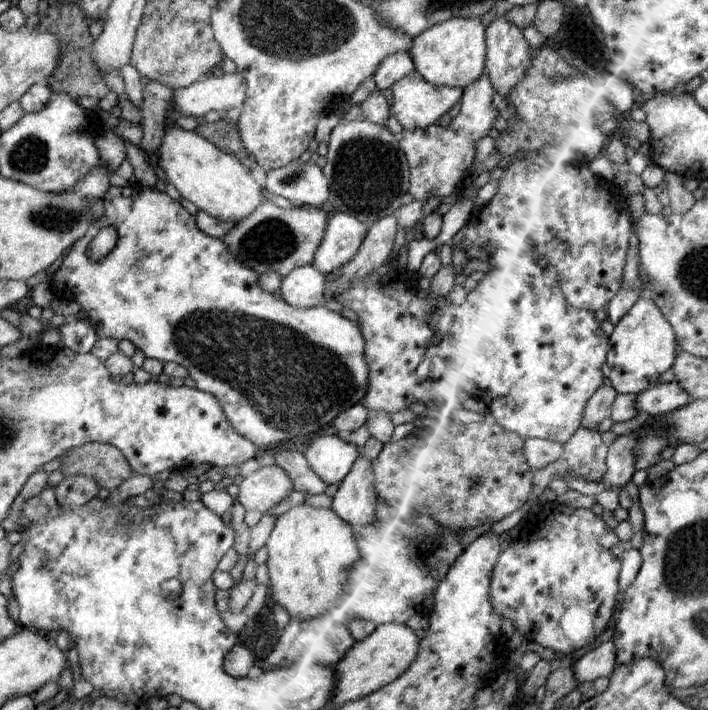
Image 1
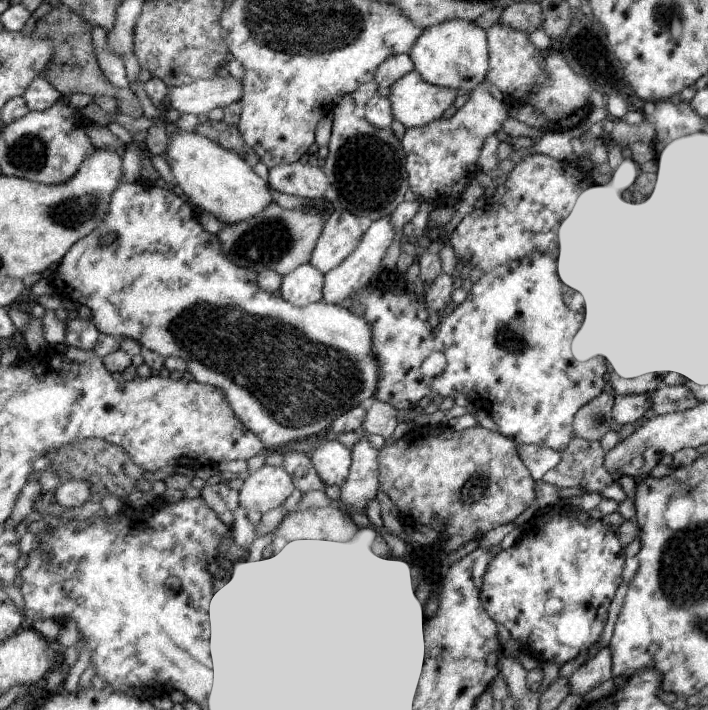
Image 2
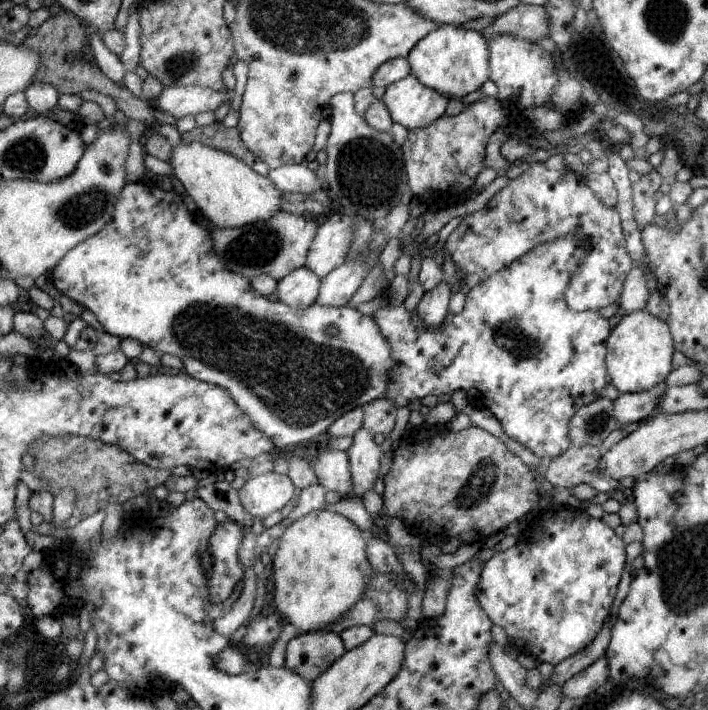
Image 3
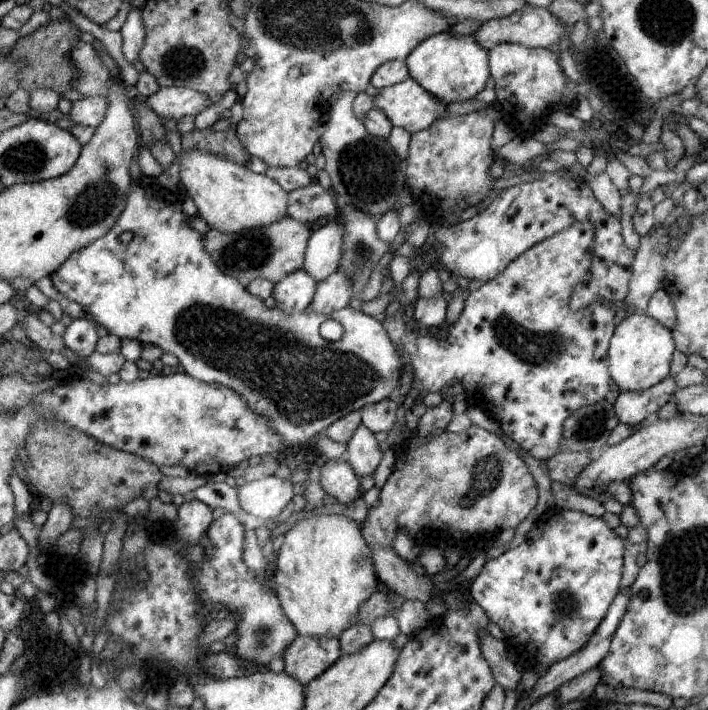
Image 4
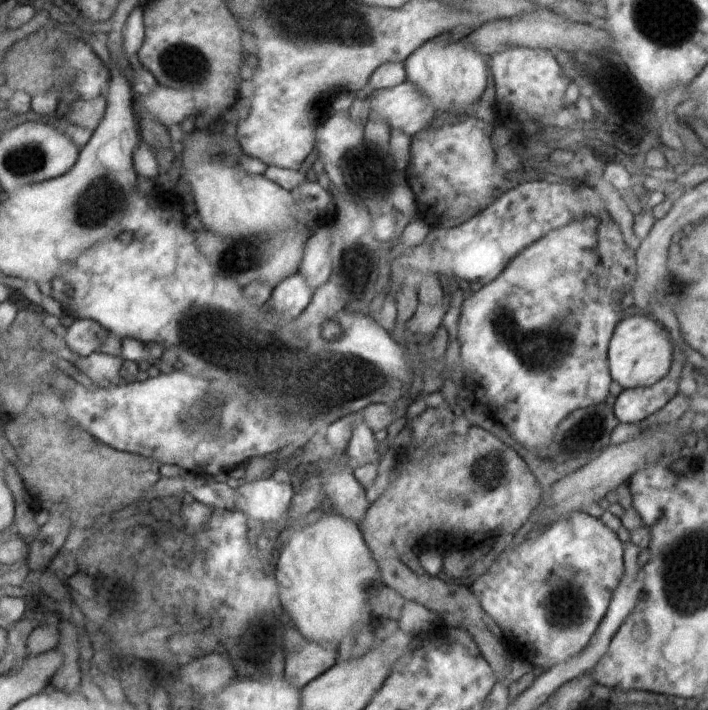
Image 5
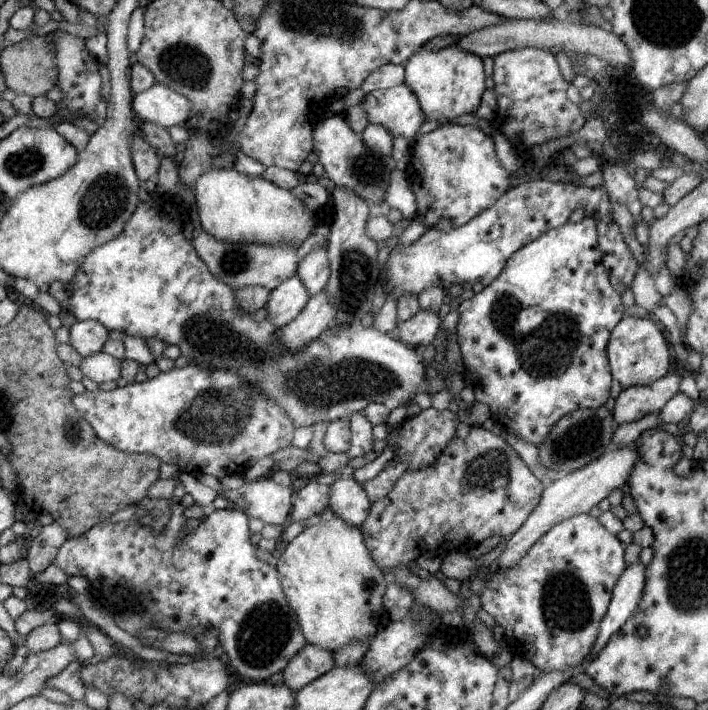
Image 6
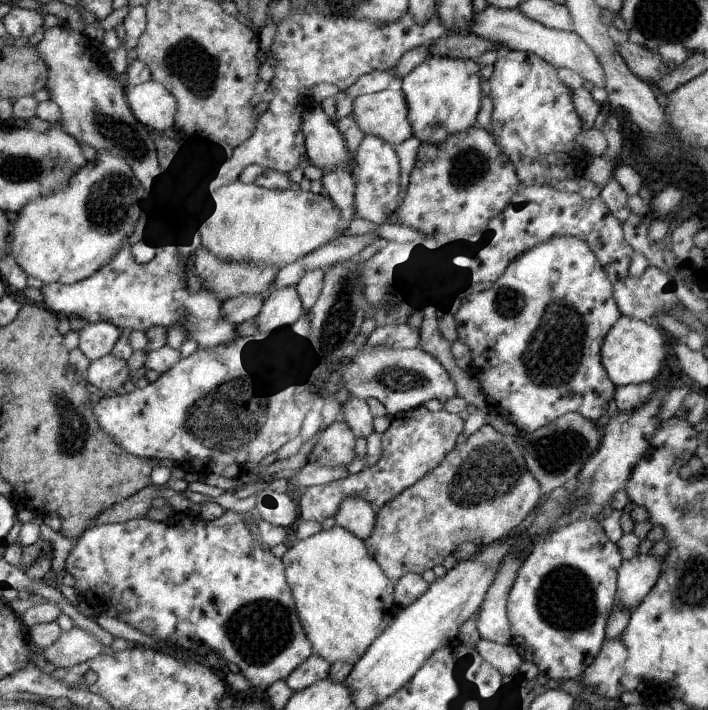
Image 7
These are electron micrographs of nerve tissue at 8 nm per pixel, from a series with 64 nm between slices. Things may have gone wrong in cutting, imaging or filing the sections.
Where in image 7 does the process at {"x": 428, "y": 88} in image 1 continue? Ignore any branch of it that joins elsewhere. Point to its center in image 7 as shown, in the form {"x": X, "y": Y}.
{"x": 385, "y": 115}

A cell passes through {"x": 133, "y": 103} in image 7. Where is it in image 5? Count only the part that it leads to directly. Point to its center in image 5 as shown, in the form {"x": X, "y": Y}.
{"x": 169, "y": 106}

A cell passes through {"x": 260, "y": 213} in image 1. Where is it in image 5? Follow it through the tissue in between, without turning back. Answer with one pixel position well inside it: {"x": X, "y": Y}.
{"x": 257, "y": 264}

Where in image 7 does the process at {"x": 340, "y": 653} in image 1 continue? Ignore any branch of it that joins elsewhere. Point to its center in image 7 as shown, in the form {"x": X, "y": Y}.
{"x": 315, "y": 669}

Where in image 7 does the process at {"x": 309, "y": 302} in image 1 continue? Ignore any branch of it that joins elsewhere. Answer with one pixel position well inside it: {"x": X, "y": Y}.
{"x": 282, "y": 309}

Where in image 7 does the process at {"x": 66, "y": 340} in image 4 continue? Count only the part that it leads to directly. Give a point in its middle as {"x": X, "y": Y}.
{"x": 96, "y": 340}

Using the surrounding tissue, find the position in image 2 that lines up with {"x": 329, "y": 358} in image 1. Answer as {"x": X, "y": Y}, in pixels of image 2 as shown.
{"x": 331, "y": 354}

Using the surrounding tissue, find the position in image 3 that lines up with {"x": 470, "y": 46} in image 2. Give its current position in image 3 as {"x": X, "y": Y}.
{"x": 470, "y": 46}

